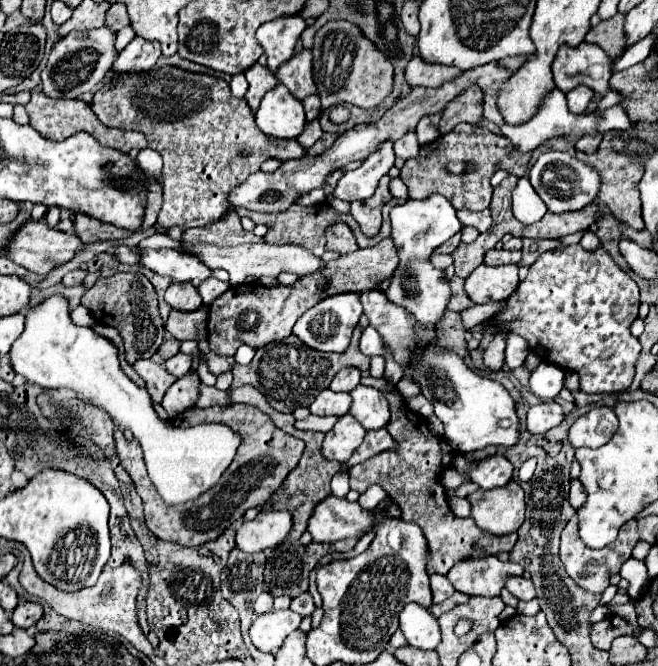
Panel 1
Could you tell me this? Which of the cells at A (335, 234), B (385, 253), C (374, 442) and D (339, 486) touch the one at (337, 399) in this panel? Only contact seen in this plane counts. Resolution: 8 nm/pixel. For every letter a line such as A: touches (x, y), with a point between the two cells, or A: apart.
A: apart
B: apart
C: apart
D: apart

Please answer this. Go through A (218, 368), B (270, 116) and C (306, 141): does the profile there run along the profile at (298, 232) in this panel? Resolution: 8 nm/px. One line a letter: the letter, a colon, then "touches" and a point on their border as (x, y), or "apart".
A: apart
B: apart
C: apart

